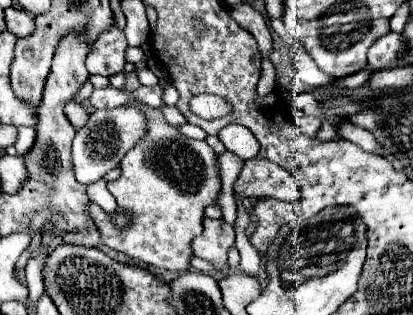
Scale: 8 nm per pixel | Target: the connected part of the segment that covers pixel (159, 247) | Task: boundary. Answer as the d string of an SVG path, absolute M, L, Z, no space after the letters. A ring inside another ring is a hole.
M131 100L131 104L127 104L127 106L135 106L135 108L139 108L139 110L145 114L145 120L147 120L147 132L145 132L143 140L139 140L139 144L135 144L135 148L131 148L131 150L123 156L121 166L119 166L119 168L121 168L121 176L119 176L117 180L113 180L113 182L107 182L109 192L117 198L117 210L115 210L115 214L113 214L113 216L109 216L109 214L107 214L107 212L103 212L99 206L91 206L91 208L89 208L89 214L91 214L93 222L95 222L95 226L97 226L97 230L99 230L101 240L103 240L103 244L105 244L105 246L109 246L109 248L113 248L113 250L117 250L117 252L127 254L127 256L129 256L129 258L133 258L137 264L147 264L147 266L153 266L153 268L159 268L159 270L185 272L185 270L189 270L189 268L191 268L191 258L193 258L191 240L199 236L199 234L201 234L201 230L203 230L205 208L207 208L207 206L211 206L211 204L217 200L219 190L221 190L221 180L219 180L219 170L217 170L217 154L211 150L211 146L209 146L207 142L201 142L201 140L191 140L191 138L183 136L183 134L179 132L179 128L175 128L175 126L167 124L167 120L163 118L161 108L151 108L151 106L147 106L147 104L139 104L137 100ZM121 212L123 212L123 214L127 214L127 216L131 218L131 224L127 226L127 230L119 230L119 228L115 226L115 222L113 222L113 218L115 218L117 214L121 214Z

